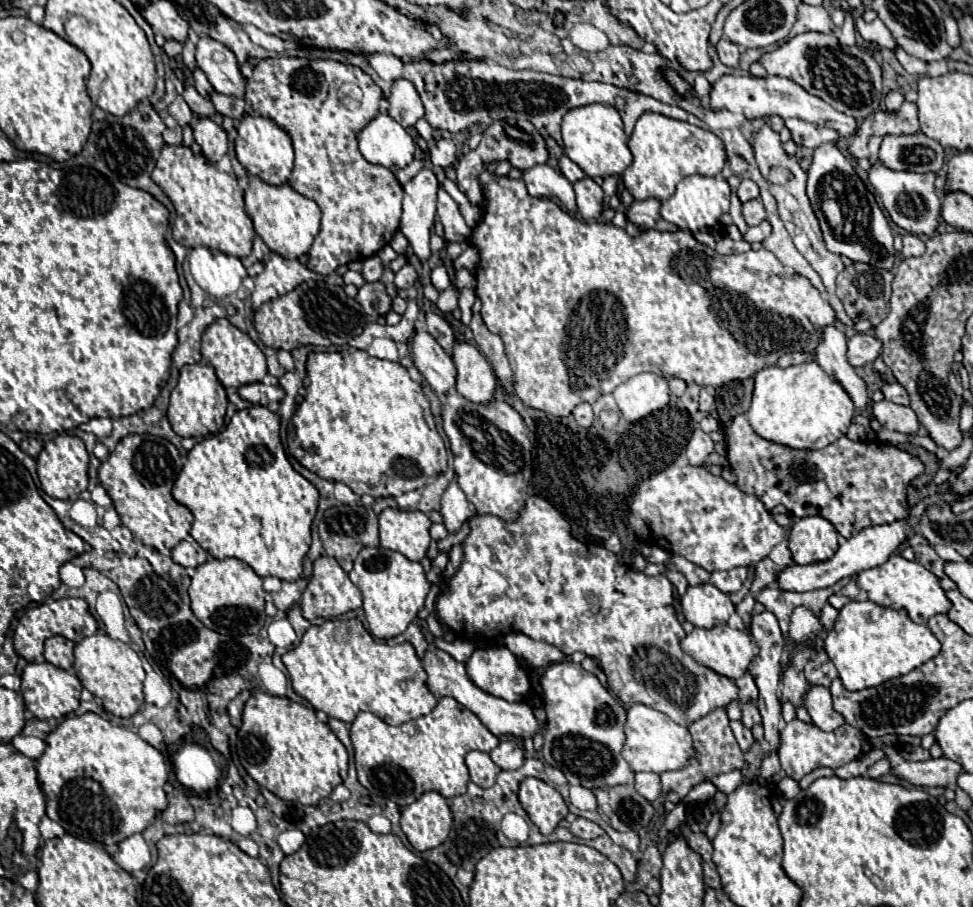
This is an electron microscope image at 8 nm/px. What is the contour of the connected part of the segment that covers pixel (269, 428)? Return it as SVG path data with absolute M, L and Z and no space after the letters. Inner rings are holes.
M253 405L237 411L229 425L199 441L187 455L187 461L173 485L173 499L193 513L191 537L215 559L235 557L251 565L259 577L279 577L297 581L303 573L303 557L311 545L311 521L317 511L317 489L301 477L289 463L279 439L279 415L267 407Z

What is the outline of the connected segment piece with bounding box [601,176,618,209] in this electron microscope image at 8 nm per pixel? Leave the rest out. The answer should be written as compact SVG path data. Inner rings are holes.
M609 176L604 179L602 189L604 191L604 209L610 208L608 200L617 193L618 177Z

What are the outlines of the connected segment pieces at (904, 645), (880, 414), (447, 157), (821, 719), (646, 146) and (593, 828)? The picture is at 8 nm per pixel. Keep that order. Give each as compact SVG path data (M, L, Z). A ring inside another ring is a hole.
M851 601L839 611L833 629L827 633L825 651L835 663L843 685L849 691L861 691L921 667L939 655L941 643L927 625L913 623L905 611L881 607L873 601Z
M883 399L873 405L873 415L881 423L881 427L891 429L891 431L913 435L919 429L919 421L917 421L915 411L905 405L897 405L897 403Z
M437 137L429 147L429 157L433 165L449 167L455 163L455 143L447 137Z
M811 685L805 695L805 707L807 707L813 723L821 731L835 731L845 723L843 715L837 715L837 711L833 709L831 693L825 687Z
M643 113L635 123L635 129L629 137L629 149L633 153L633 163L621 175L625 189L637 199L655 197L665 201L673 195L677 183L689 175L717 175L721 173L727 153L717 135L705 131L687 121L669 119L657 113Z
M577 817L571 823L571 833L577 835L577 837L581 837L581 839L595 839L595 837L603 835L605 831L597 823L593 823L589 819L583 819L583 817Z

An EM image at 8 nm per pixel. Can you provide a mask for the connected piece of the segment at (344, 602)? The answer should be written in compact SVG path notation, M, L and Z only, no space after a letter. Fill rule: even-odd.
M319 557L313 563L313 577L303 591L303 617L331 619L361 607L361 591L333 557Z

